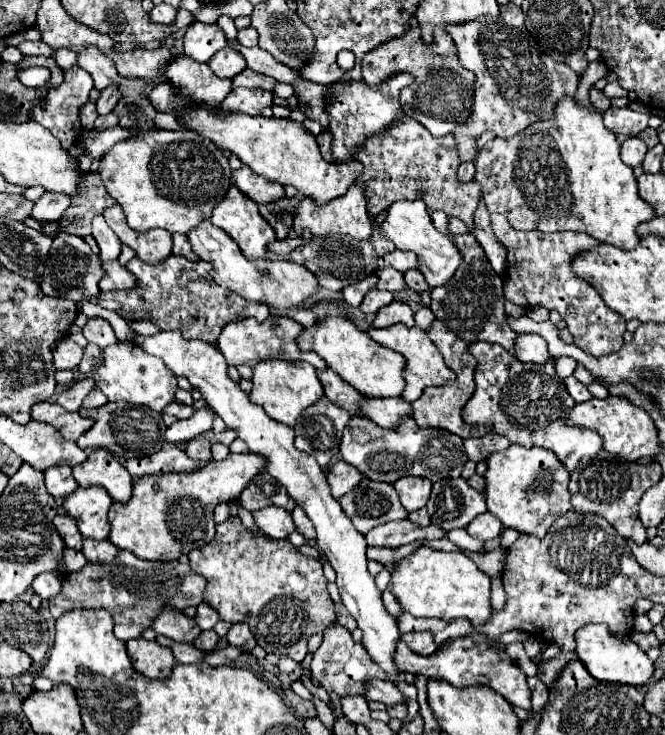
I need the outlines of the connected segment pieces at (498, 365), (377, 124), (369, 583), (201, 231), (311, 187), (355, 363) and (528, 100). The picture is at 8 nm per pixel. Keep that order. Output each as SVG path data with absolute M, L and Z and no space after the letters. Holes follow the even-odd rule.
M473 342L469 352L479 364L475 370L475 394L463 408L463 420L467 424L487 426L491 432L525 448L543 446L553 450L567 470L575 470L575 464L579 464L583 456L591 458L603 448L599 434L569 424L569 412L575 406L575 400L569 396L567 388L563 388L563 380L555 374L553 362L543 366L523 364L507 354L505 348L499 348L499 344L489 342Z
M399 72L389 76L387 80L369 86L365 80L337 80L331 84L331 88L325 94L325 108L329 116L329 132L333 136L331 140L331 152L333 158L339 160L341 146L359 150L361 144L365 144L365 138L383 130L387 124L391 124L395 118L401 116L401 104L399 104L399 92L407 84L413 82L413 76L409 72Z
M179 330L159 332L159 334L147 336L147 338L135 336L133 342L137 346L141 346L147 354L159 356L175 376L185 376L191 382L191 386L201 392L201 396L207 400L207 404L223 418L223 422L229 428L235 428L237 438L245 440L251 452L265 458L265 462L267 462L265 472L275 476L275 480L279 480L287 488L289 496L305 510L305 514L309 516L309 520L317 532L317 546L323 550L323 554L327 556L327 560L331 562L331 566L337 572L337 586L339 586L341 602L345 604L349 614L357 620L357 626L363 630L363 646L367 648L373 662L377 662L385 670L387 680L391 680L409 698L409 704L407 704L409 716L415 716L419 710L417 688L413 682L399 678L401 670L397 668L393 656L395 656L401 632L399 632L397 620L385 610L385 606L381 602L381 592L377 590L373 576L367 572L365 536L355 530L351 520L341 510L339 502L331 496L325 476L323 476L323 470L319 468L315 456L299 452L293 446L293 438L295 438L293 428L269 418L265 414L265 410L261 406L253 404L239 388L239 384L235 384L227 376L227 362L225 362L225 356L219 352L219 348L215 348L203 340L185 340Z
M203 220L199 226L195 226L187 234L187 240L189 240L191 248L195 250L195 254L199 254L199 258L213 264L213 270L211 270L213 280L219 286L229 288L247 300L261 302L261 304L267 304L273 308L297 308L305 298L309 298L319 288L313 272L309 272L307 268L303 268L295 262L247 260L243 256L243 252L239 250L237 242L227 232L213 226L209 220ZM261 272L269 272L269 274L261 274Z
M203 106L181 108L173 114L181 126L209 138L221 150L237 154L239 160L259 176L265 176L281 184L291 184L303 196L315 198L317 204L325 204L337 196L343 196L363 170L357 160L345 164L325 162L315 142L315 136L309 130L305 130L303 124L293 122L289 118L249 116L243 112L227 112L219 106L215 106L213 110L207 110Z
M325 316L323 320L317 320L313 326L301 330L297 346L303 350L317 352L331 370L335 370L345 382L349 382L363 396L391 398L401 396L405 388L403 356L371 340L371 336L367 336L367 332L361 332L349 318Z
M505 4L497 18L481 16L461 24L445 24L445 30L455 40L461 64L475 74L471 116L453 132L461 162L475 160L477 138L483 132L491 130L497 136L511 138L535 120L551 118L555 104L563 96L575 96L579 76L567 64L555 62L541 52L523 20L519 6Z

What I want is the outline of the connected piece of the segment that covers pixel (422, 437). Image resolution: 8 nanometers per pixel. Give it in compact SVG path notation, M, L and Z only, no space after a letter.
M353 416L341 438L341 458L355 466L365 478L393 484L401 476L421 476L431 482L439 482L443 478L459 478L463 464L467 462L467 454L463 448L463 440L443 428L421 428L415 424L411 416L405 416L405 434L397 430L379 428L375 422Z

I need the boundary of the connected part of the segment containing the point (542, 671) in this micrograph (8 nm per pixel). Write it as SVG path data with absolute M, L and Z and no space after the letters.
M561 650L561 652L559 652L557 656L553 656L551 660L539 664L537 676L539 676L547 686L551 686L553 680L555 680L555 676L557 676L557 672L559 672L559 668L563 668L563 664L567 664L567 660L573 660L573 658L577 658L573 652L563 652L563 650Z

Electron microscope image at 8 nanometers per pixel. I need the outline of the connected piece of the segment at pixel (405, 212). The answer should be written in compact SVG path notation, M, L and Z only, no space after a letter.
M399 200L393 202L387 210L387 218L381 224L381 230L385 232L387 238L391 238L395 242L395 246L399 250L411 250L419 256L419 268L427 278L429 288L437 288L447 284L447 280L451 280L451 276L455 274L455 270L459 268L463 254L461 250L453 244L453 240L447 234L441 234L435 226L433 220L427 212L427 206L423 200Z

